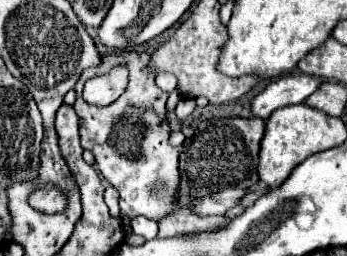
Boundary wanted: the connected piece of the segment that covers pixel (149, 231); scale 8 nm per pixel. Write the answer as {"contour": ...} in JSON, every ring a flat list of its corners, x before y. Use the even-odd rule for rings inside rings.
{"contour":[[132,218,132,220,130,220,130,228,134,230,134,234,144,236,146,240,156,238,156,234,158,234,156,222,154,222,154,220,148,220,148,218]]}

